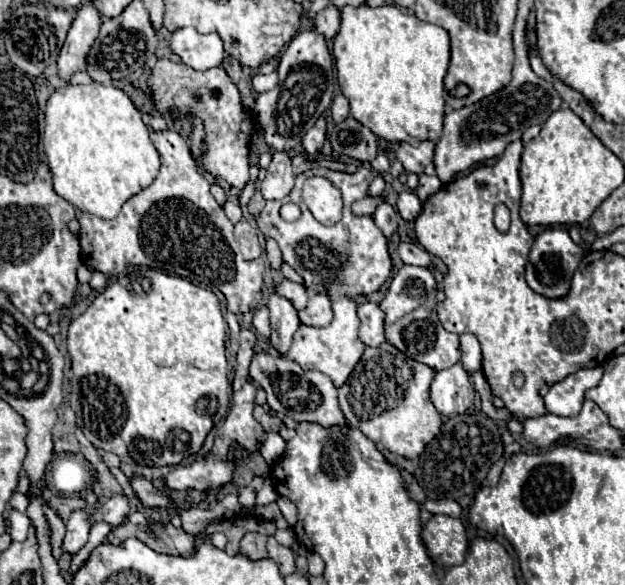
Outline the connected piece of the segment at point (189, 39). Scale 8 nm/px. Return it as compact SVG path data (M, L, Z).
M184 27L172 33L170 49L180 55L180 59L194 69L212 69L220 67L224 61L222 39L216 33L204 35L194 27Z

